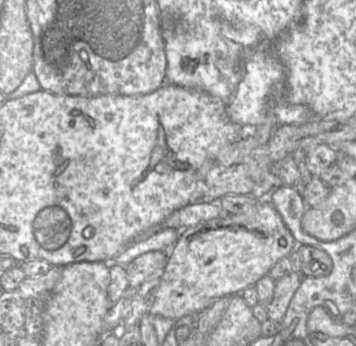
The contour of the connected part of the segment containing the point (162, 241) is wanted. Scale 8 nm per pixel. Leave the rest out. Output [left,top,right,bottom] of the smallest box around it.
[109,227,181,266]

